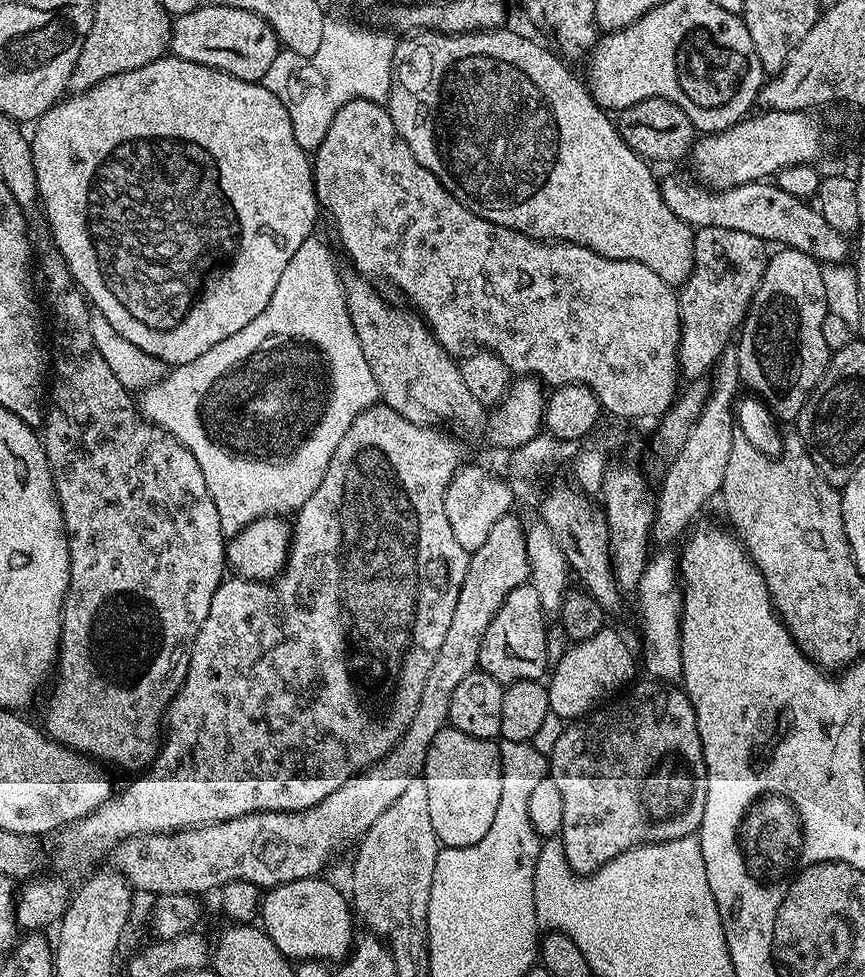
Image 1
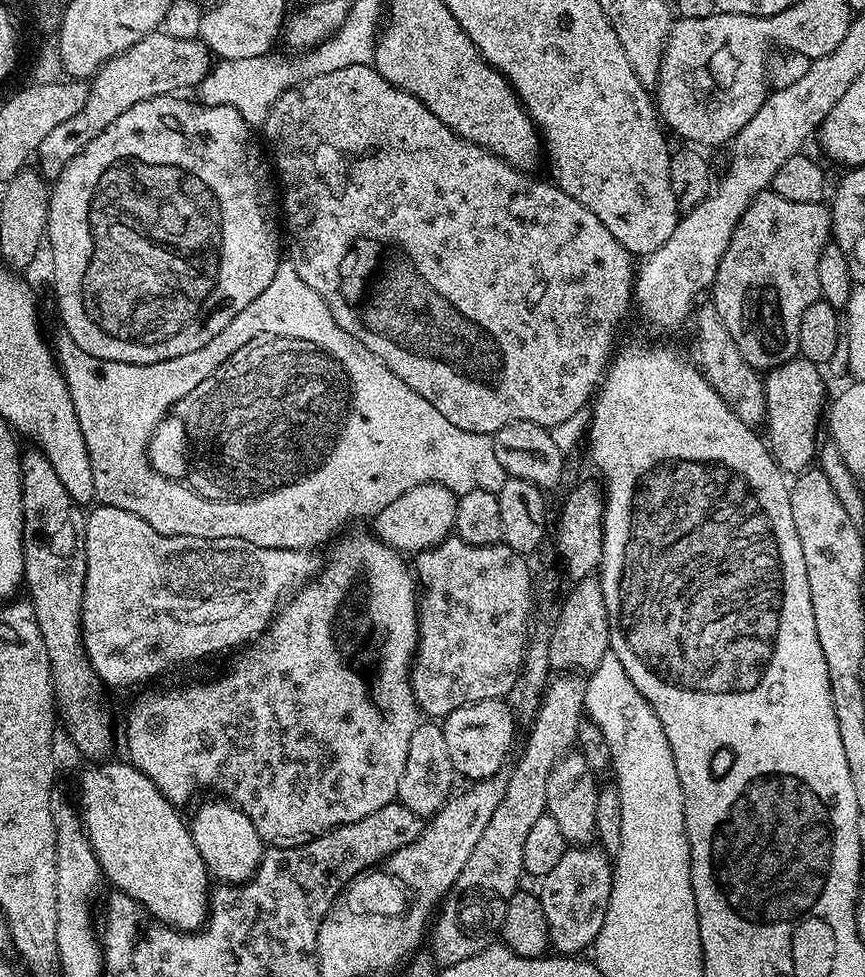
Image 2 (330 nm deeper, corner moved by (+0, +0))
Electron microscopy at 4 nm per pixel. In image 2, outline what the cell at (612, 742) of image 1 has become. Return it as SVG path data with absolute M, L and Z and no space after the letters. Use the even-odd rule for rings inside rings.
M572 846L562 854L558 864L539 881L538 895L542 902L542 914L546 914L548 938L551 947L560 954L577 954L583 948L591 949L598 938L598 930L602 930L602 922L606 918L606 910L610 902L612 889L612 865L604 849L599 846Z

